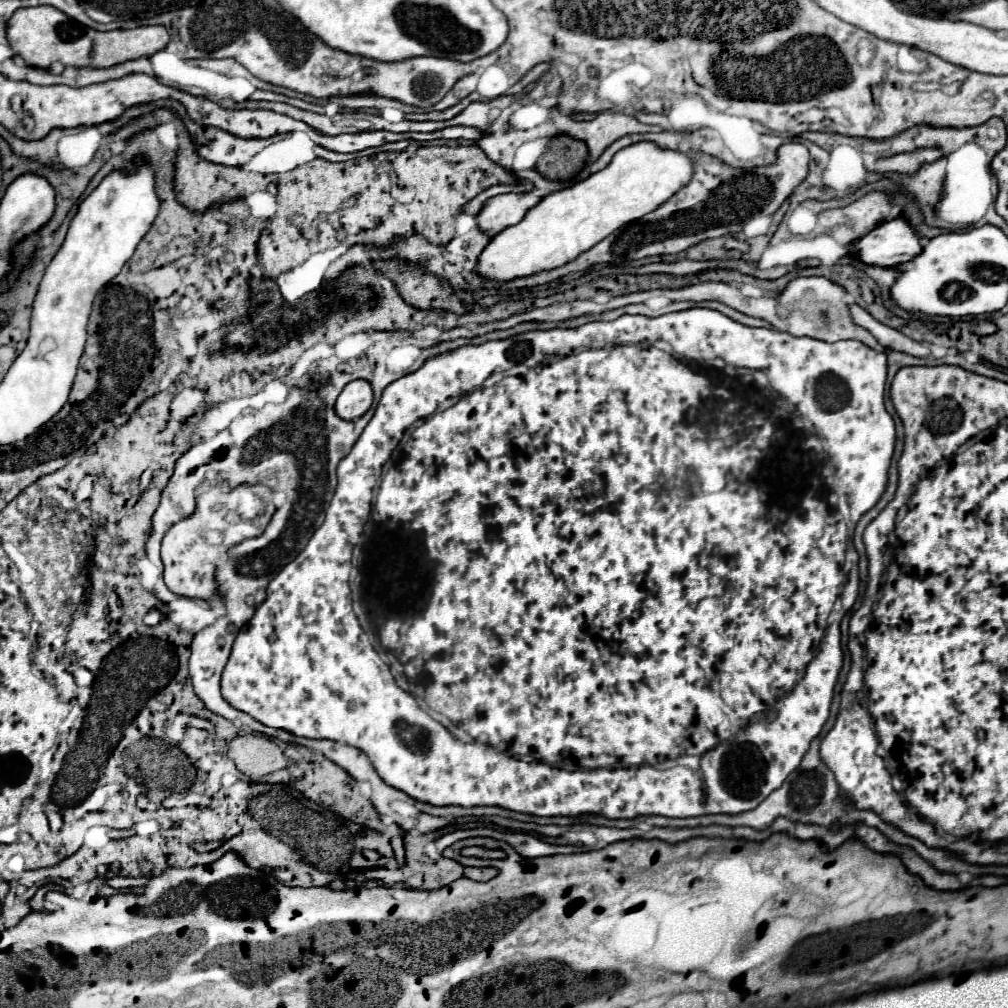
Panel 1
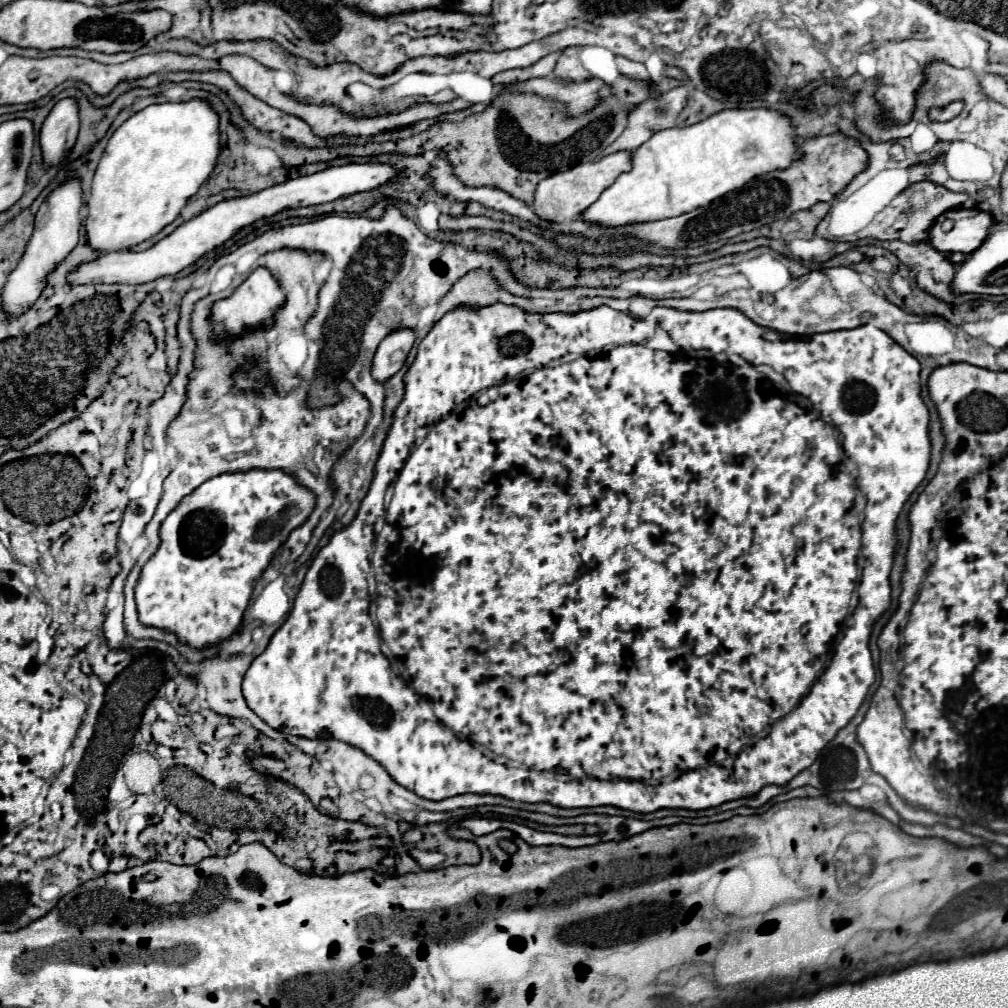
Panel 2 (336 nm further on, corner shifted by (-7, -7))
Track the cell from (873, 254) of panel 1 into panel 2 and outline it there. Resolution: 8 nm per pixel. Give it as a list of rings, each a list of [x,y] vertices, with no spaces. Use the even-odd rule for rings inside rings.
[[[978,208],[948,210],[942,216],[938,216],[930,226],[928,244],[942,254],[948,252],[968,254],[974,252],[984,242],[992,224],[994,224],[992,216]]]

